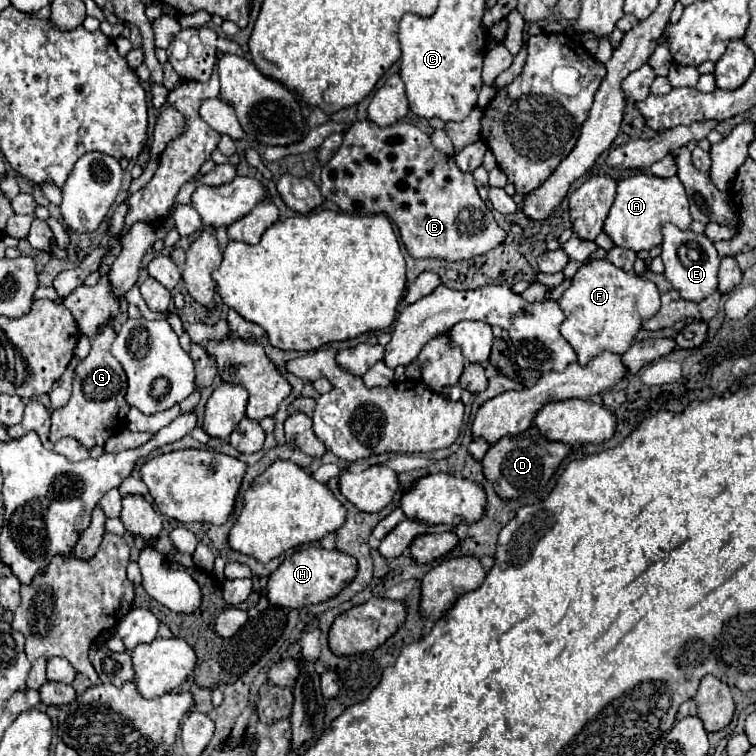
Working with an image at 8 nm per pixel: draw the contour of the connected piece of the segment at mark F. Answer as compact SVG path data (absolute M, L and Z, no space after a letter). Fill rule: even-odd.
M590 259L576 271L576 275L572 277L572 285L564 291L558 305L566 315L564 323L560 325L560 333L574 347L574 351L578 355L578 363L586 365L592 357L596 357L604 351L620 353L620 355L626 353L630 349L636 333L640 331L642 323L652 319L658 313L660 293L652 281L642 279L634 271L624 271L624 269L616 267L614 263L610 263L608 259Z

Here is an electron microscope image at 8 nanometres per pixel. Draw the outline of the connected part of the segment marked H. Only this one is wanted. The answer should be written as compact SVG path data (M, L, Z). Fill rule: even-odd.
M308 547L292 553L286 557L280 567L270 575L266 585L266 595L272 605L288 607L288 609L302 609L308 605L316 605L328 601L348 585L356 577L356 559L348 557L340 551L326 551L322 547Z

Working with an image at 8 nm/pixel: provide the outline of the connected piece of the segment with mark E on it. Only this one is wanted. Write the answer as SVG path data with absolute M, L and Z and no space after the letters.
M664 225L662 229L664 241L662 241L662 261L664 261L664 275L672 283L672 287L680 293L686 301L702 301L708 295L712 295L718 289L718 265L720 257L716 253L714 243L704 233L694 231L680 231L674 225Z

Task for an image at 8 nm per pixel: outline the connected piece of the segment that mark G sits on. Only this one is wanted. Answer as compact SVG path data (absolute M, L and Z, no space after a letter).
M106 325L92 339L92 349L88 357L82 359L74 371L74 381L72 381L74 391L68 405L52 411L52 429L50 429L52 443L56 443L62 437L74 437L86 449L92 449L96 445L102 447L106 439L116 435L118 427L124 425L126 415L130 411L130 405L124 401L128 385L126 385L126 373L122 365L110 353L110 345L114 337L116 337L116 331L110 325Z

